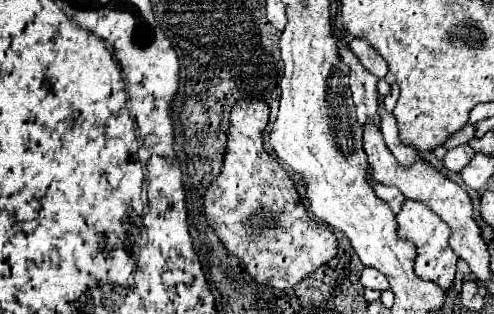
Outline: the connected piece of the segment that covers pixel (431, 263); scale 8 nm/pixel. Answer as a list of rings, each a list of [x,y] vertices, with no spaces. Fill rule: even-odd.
[[[407,199],[403,203],[401,211],[395,215],[395,221],[397,221],[399,237],[411,239],[419,249],[419,257],[415,259],[415,273],[423,279],[435,281],[443,289],[449,287],[455,277],[455,263],[457,263],[457,255],[449,247],[451,229],[431,209],[427,209],[423,203],[415,203],[411,199]]]

